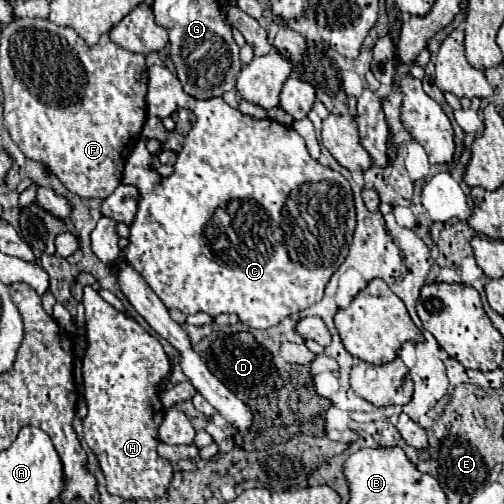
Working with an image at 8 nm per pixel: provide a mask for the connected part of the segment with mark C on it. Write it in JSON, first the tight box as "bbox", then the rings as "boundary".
{"bbox":[123,67,355,329],"boundary":[[[149,67],[149,111],[165,109],[165,111],[177,111],[177,109],[191,109],[197,117],[197,123],[191,127],[189,135],[185,137],[185,145],[181,153],[177,155],[175,171],[169,177],[161,177],[157,171],[153,171],[153,155],[145,147],[145,139],[139,139],[135,145],[133,153],[129,155],[123,171],[123,183],[133,185],[139,191],[139,205],[137,205],[137,215],[133,223],[129,225],[131,235],[129,235],[129,245],[123,249],[125,261],[145,279],[145,283],[155,291],[155,295],[165,303],[169,311],[181,311],[185,315],[195,315],[195,313],[207,313],[211,317],[221,315],[221,313],[235,313],[239,321],[247,327],[253,329],[269,329],[277,323],[281,323],[285,317],[299,313],[313,303],[321,301],[325,285],[329,283],[333,271],[345,261],[347,249],[351,245],[351,237],[355,231],[355,207],[353,207],[353,193],[347,183],[347,179],[329,169],[319,165],[305,147],[305,141],[293,131],[293,127],[285,127],[273,119],[263,119],[257,121],[249,115],[243,115],[239,109],[229,107],[221,97],[219,99],[207,99],[207,101],[197,101],[187,95],[179,83],[179,79],[167,69],[167,67]]]}

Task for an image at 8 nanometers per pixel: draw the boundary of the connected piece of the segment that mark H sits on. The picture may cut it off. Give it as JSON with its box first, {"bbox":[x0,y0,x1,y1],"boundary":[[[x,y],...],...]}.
{"bbox":[83,285,173,499],"boundary":[[[89,285],[83,289],[83,307],[87,331],[83,385],[89,409],[83,419],[85,441],[99,459],[111,495],[123,499],[159,499],[165,495],[173,475],[171,463],[157,455],[157,429],[163,421],[157,385],[171,371],[169,359],[163,345],[151,333],[103,301]]]}

